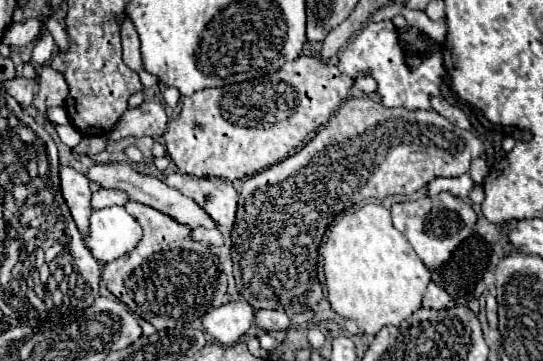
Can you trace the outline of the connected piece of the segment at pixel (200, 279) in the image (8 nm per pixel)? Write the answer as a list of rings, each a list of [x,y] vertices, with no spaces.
[[[129,201],[125,209],[141,223],[143,239],[131,253],[105,263],[103,267],[101,279],[117,299],[157,331],[175,329],[177,325],[201,319],[209,309],[229,301],[227,275],[217,255],[211,247],[189,237],[191,227],[137,201]]]

